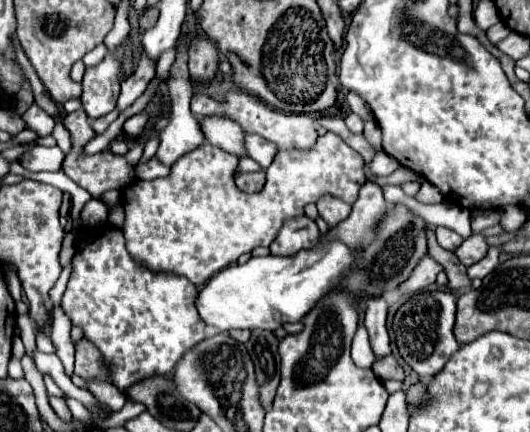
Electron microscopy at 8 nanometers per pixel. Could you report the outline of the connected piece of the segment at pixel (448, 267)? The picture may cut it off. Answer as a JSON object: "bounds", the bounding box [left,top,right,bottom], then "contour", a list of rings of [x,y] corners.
{"bounds":[426,226,470,290],"contour":[[[426,226],[426,236],[428,236],[428,256],[432,256],[446,272],[448,276],[448,286],[452,290],[466,290],[470,288],[470,278],[466,274],[466,266],[462,266],[456,258],[454,252],[446,252],[442,246],[436,242],[436,234],[432,226]]]}

